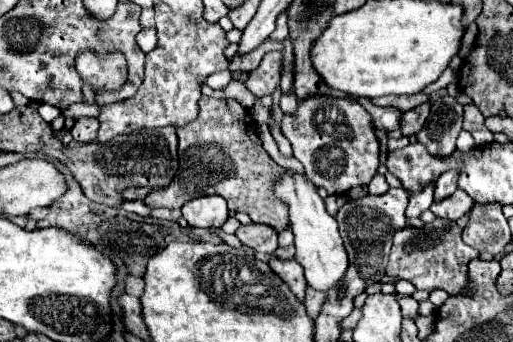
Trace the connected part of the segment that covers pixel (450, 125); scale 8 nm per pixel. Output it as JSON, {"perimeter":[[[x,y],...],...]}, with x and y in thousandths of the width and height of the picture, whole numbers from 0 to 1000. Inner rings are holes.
{"perimeter":[[[869,278],[842,301],[838,336],[811,395],[811,412],[823,418],[838,453],[858,465],[877,459],[889,442],[889,401],[901,383],[904,313],[885,295],[885,284]]]}

